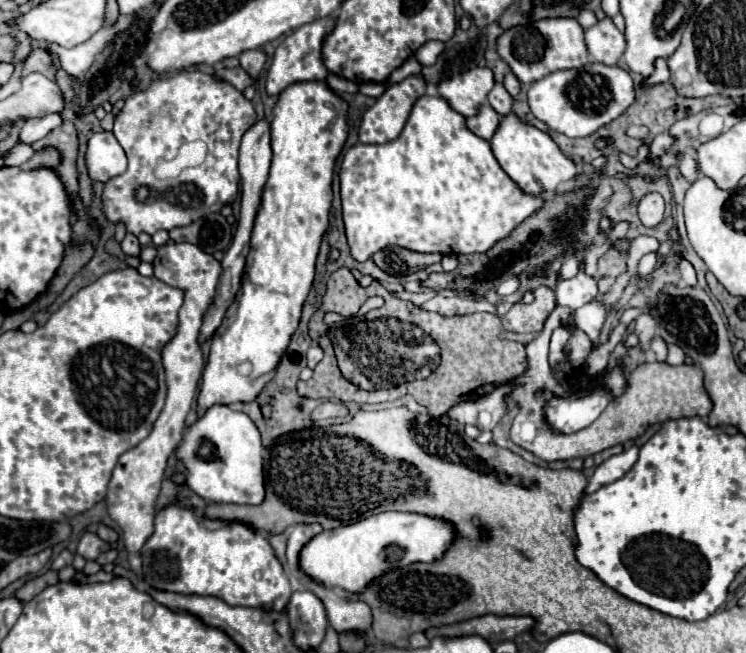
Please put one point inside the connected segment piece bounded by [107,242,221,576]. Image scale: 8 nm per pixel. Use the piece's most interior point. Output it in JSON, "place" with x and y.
{"place":[137,477]}

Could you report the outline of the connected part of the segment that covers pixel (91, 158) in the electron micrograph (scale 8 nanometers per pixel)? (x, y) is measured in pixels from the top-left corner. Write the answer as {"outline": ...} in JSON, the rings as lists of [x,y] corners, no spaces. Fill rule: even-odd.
{"outline":[[[99,132],[87,144],[89,176],[97,182],[107,182],[127,170],[127,156],[113,132]]]}

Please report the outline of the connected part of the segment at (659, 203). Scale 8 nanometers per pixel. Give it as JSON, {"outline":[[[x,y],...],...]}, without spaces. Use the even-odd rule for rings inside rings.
{"outline":[[[655,192],[645,194],[639,200],[639,218],[647,228],[657,226],[663,220],[663,214],[665,214],[665,202],[663,202],[661,194],[655,194]]]}

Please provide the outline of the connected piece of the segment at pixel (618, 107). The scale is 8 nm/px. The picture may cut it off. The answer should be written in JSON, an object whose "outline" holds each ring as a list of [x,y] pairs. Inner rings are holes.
{"outline":[[[589,64],[579,70],[557,70],[533,82],[527,90],[527,102],[531,112],[551,130],[573,138],[591,136],[597,128],[621,116],[633,100],[635,86],[631,76],[619,66],[605,64]]]}

